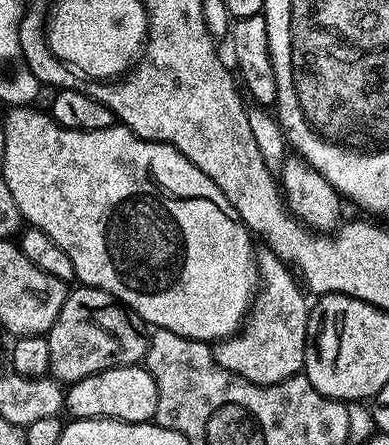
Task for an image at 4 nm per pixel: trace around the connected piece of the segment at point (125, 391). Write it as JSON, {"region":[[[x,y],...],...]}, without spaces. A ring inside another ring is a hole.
{"region":[[[141,364],[112,367],[96,375],[88,375],[88,379],[73,382],[64,393],[64,405],[68,413],[70,409],[71,418],[127,421],[133,425],[153,422],[157,402],[156,383]]]}

